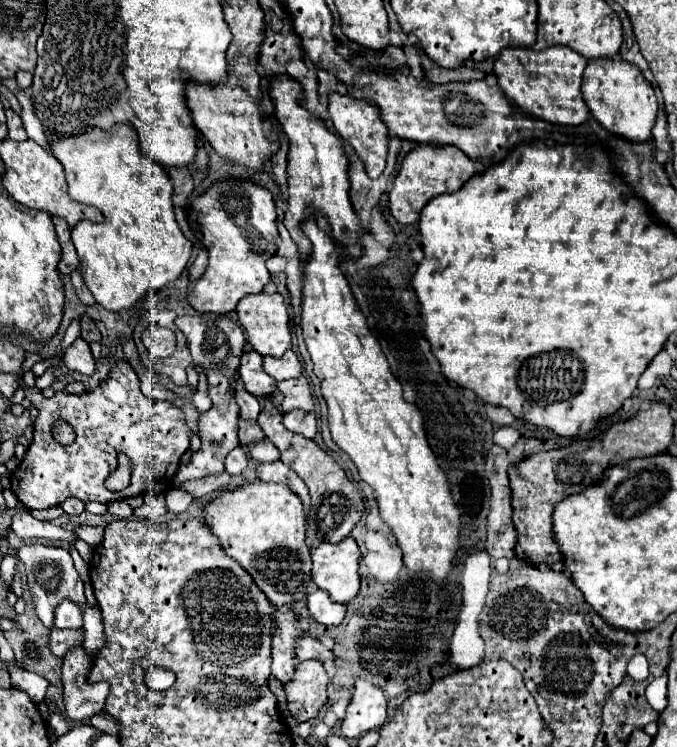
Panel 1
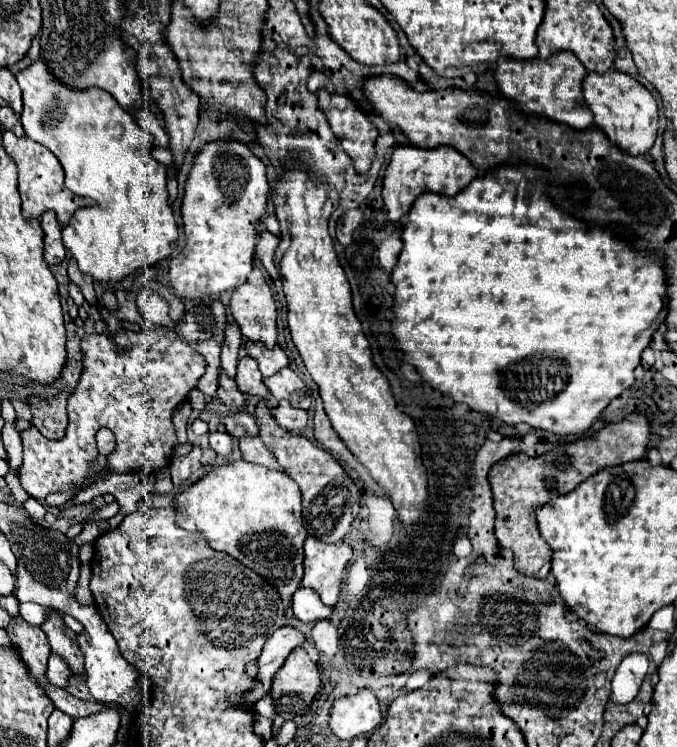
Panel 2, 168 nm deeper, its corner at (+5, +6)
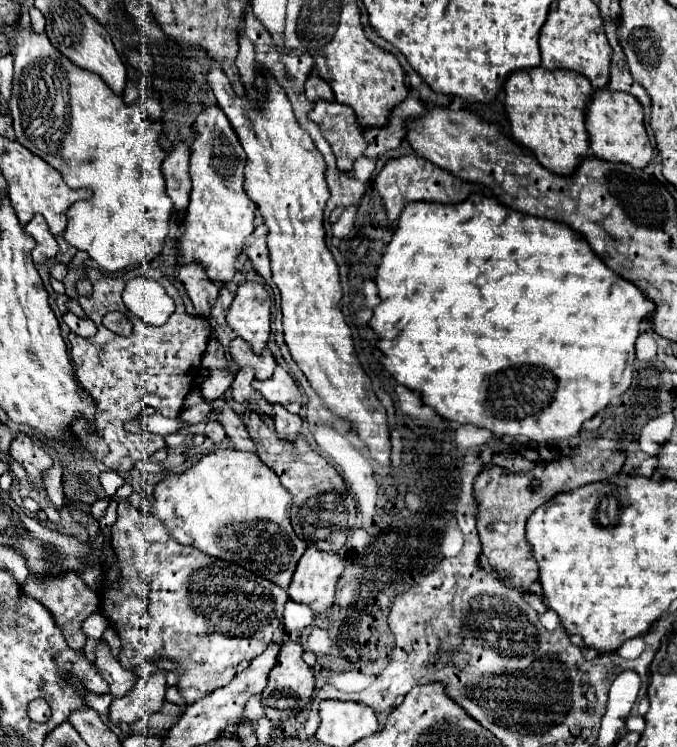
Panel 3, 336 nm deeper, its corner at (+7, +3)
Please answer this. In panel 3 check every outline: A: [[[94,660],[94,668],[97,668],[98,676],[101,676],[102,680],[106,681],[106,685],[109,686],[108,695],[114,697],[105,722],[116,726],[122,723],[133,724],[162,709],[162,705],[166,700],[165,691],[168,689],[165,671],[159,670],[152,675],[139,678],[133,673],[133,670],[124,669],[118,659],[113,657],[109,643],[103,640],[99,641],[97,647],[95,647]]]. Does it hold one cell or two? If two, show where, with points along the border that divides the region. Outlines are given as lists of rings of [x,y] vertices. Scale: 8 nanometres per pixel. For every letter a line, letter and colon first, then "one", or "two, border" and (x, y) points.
A: two, border (139, 678), (130, 690), (122, 696), (114, 698)

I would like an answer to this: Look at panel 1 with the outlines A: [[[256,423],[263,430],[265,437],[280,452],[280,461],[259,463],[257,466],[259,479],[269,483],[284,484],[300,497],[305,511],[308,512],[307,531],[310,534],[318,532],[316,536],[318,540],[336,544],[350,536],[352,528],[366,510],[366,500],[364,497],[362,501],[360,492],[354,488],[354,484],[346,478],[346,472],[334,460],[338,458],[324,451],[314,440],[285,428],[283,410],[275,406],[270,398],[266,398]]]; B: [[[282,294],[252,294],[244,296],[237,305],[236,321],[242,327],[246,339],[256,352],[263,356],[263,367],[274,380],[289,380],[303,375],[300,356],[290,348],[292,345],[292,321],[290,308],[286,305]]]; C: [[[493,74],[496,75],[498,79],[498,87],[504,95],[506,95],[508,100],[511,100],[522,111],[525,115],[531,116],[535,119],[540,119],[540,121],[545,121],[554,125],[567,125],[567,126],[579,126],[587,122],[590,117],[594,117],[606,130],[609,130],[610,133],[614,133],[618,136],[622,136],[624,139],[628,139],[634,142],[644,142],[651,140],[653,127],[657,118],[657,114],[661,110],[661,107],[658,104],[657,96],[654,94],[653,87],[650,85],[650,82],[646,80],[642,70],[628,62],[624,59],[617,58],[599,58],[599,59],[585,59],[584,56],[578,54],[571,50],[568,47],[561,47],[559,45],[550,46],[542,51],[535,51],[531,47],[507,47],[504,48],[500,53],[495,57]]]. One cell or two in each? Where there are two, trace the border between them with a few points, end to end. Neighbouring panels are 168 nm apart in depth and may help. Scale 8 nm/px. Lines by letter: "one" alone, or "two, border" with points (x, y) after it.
A: two, border (280, 461), (285, 463), (307, 487), (310, 497), (308, 511)
B: two, border (290, 349), (279, 357), (272, 355), (263, 356)
C: two, border (588, 59), (582, 73), (580, 90), (583, 101), (587, 105), (591, 116)

